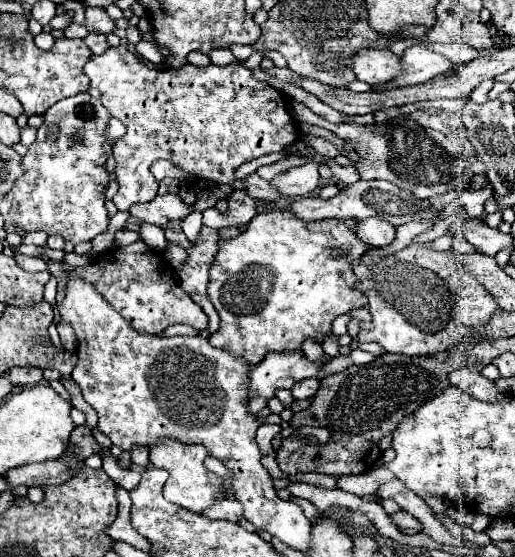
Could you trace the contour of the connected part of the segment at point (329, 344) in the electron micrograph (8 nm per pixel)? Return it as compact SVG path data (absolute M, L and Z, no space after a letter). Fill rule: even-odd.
M330 333L326 336L323 340L324 342L321 343L323 350L326 354L330 355L331 357L337 357L340 355L339 346L337 344L337 336Z

